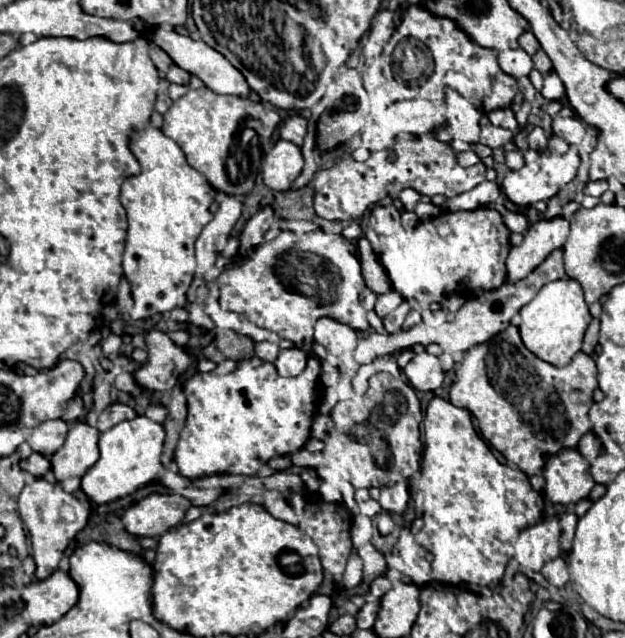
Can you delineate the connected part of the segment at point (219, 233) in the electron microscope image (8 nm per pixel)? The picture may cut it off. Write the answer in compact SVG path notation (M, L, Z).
M220 196L218 210L214 212L212 220L202 228L198 240L196 240L196 260L198 260L198 272L196 276L204 278L206 266L214 266L220 250L224 250L228 238L232 236L232 230L236 222L240 220L244 210L244 202L238 196Z

